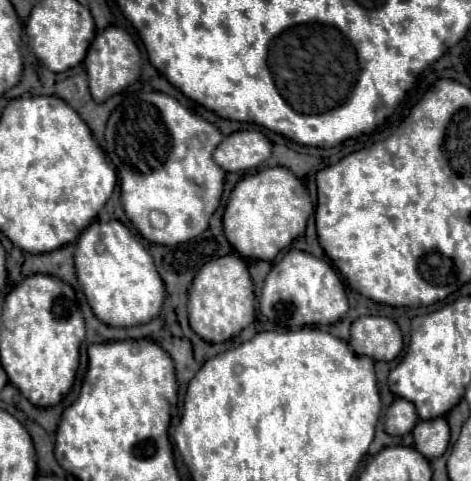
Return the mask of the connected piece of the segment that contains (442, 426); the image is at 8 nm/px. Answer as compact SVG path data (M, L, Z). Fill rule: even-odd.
M436 417L434 421L418 421L412 435L414 435L414 447L426 459L436 459L448 447L450 429L444 417Z

